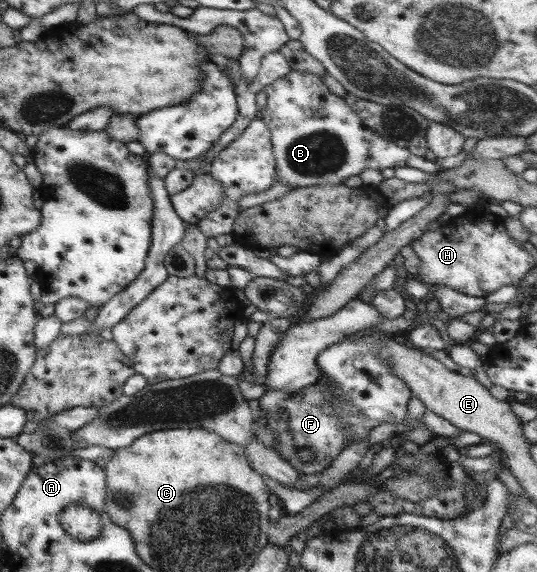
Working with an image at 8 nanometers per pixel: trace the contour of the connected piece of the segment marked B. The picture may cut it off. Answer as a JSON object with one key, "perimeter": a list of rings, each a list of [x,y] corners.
{"perimeter":[[[290,70],[278,80],[271,82],[262,89],[265,93],[265,110],[261,113],[261,119],[271,133],[271,150],[274,153],[275,180],[289,184],[291,188],[299,186],[315,186],[323,184],[343,184],[348,176],[355,176],[365,168],[378,170],[382,168],[417,168],[421,172],[438,172],[441,170],[437,161],[430,161],[414,155],[406,148],[397,146],[389,140],[369,130],[361,118],[347,106],[344,98],[338,98],[331,94],[322,80],[315,74]]]}

